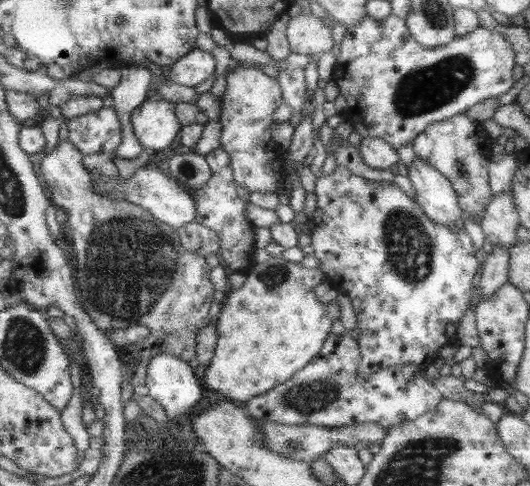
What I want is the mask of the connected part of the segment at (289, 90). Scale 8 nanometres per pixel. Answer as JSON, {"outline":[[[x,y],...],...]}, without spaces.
{"outline":[[[285,63],[282,69],[277,69],[277,82],[282,89],[284,104],[289,105],[289,108],[293,110],[293,118],[288,122],[297,124],[301,118],[299,110],[303,110],[304,102],[306,102],[303,69]]]}

